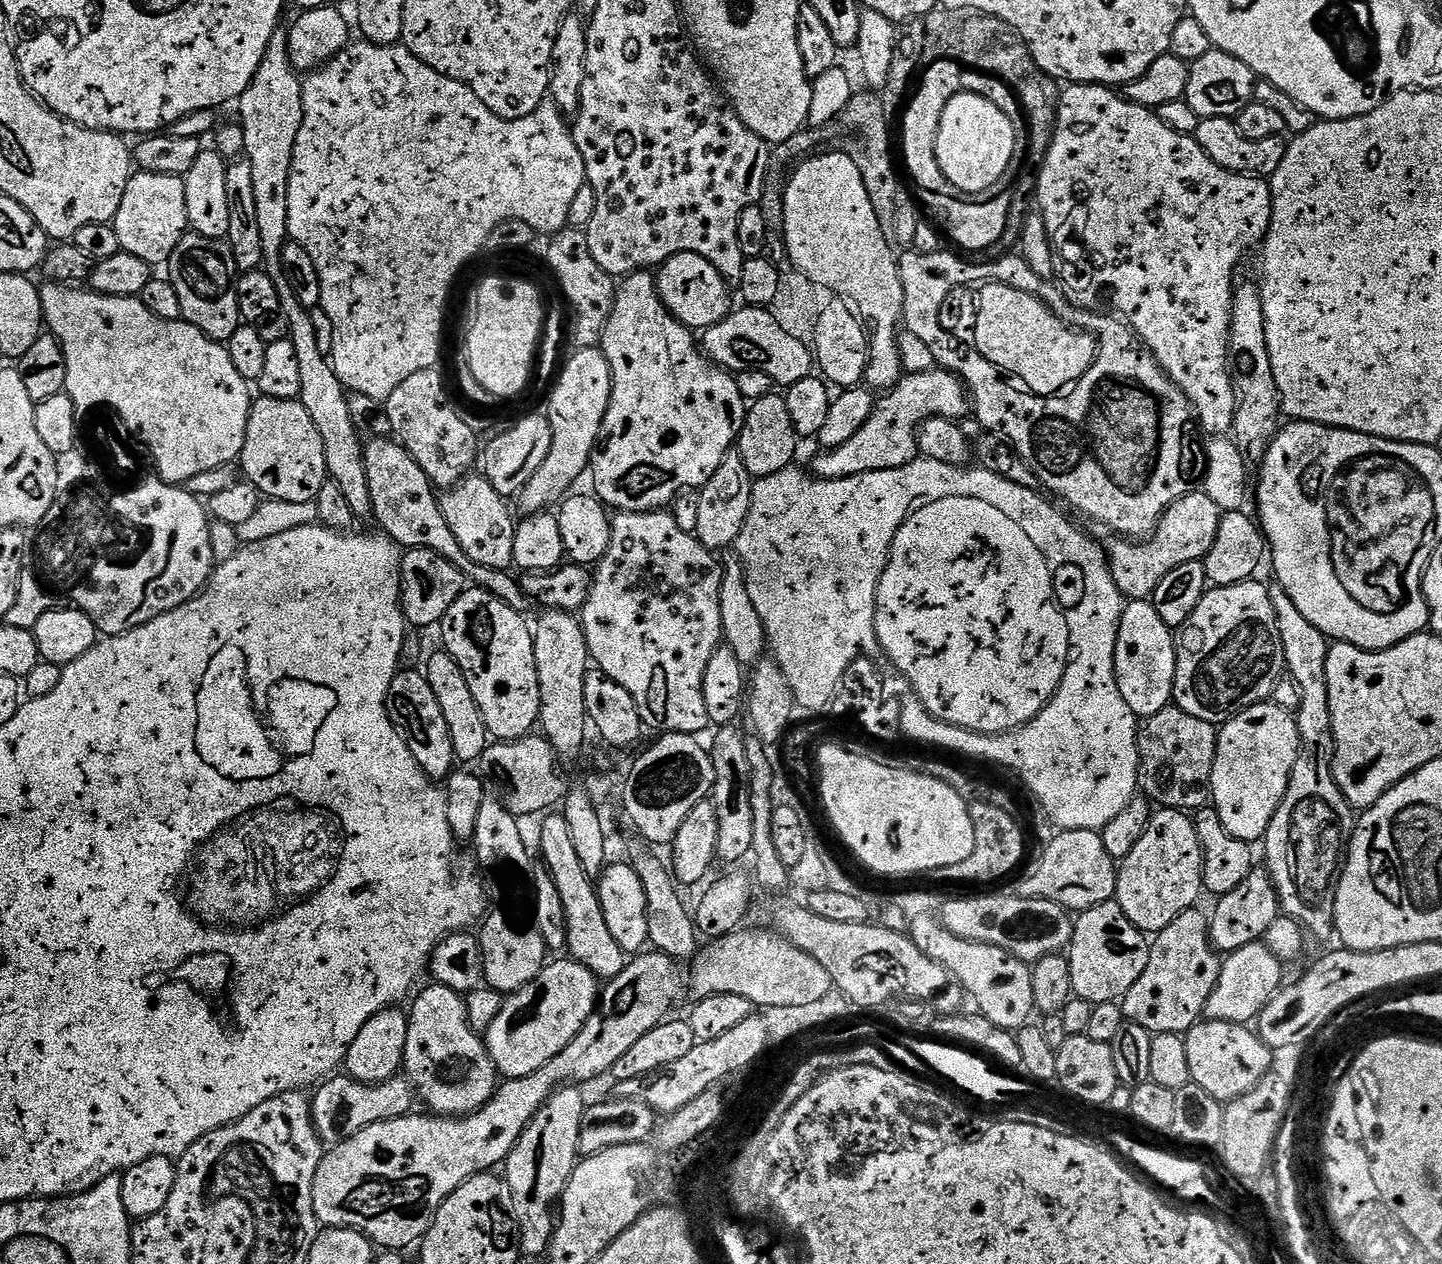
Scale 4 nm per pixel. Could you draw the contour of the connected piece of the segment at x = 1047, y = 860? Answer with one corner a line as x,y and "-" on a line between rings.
1090,830
1061,831
1044,848
1036,873
1028,876
1018,888
1019,895
1033,896
1039,900
1058,902
1069,913
1079,914
1113,899
1116,895
1117,861
1106,854
1104,838
1100,832

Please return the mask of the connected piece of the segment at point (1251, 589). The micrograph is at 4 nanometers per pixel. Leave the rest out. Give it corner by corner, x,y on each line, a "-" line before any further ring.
1253,578
1230,586
1209,587
1193,613
1175,633
1177,666
1172,699
1175,707
1186,714
1194,714
1194,718
1202,718
1202,722
1222,726
1242,710
1271,701
1272,691
1285,671
1282,642
1278,638
1274,606
1268,593
1269,585
1259,584
1258,581

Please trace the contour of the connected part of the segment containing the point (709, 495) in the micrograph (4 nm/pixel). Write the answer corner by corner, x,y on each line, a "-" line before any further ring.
733,450
722,458
722,466
714,470
714,478
699,489
696,500
696,528
694,535
702,542
702,546
713,550
731,549
735,545
738,534
746,522
746,514
750,510
750,498
754,477
746,470
739,451

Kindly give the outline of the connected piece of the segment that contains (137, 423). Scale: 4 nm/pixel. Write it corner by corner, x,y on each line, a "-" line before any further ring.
51,282
41,283
39,289
47,331
56,337
66,358
64,391
80,408
88,408
96,400
116,404
124,412
124,420
152,444
152,452
156,452
156,460
164,468
163,483
184,486
194,474
239,461
254,396
248,393
249,381
234,370
234,362
230,362
230,354
221,341
211,340
183,318
163,320
158,314
150,314
135,296
107,296
84,286

